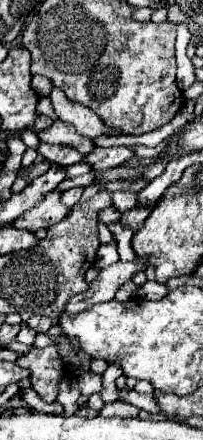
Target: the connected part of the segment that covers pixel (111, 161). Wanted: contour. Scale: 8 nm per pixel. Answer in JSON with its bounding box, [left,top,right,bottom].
[86,146,134,170]

